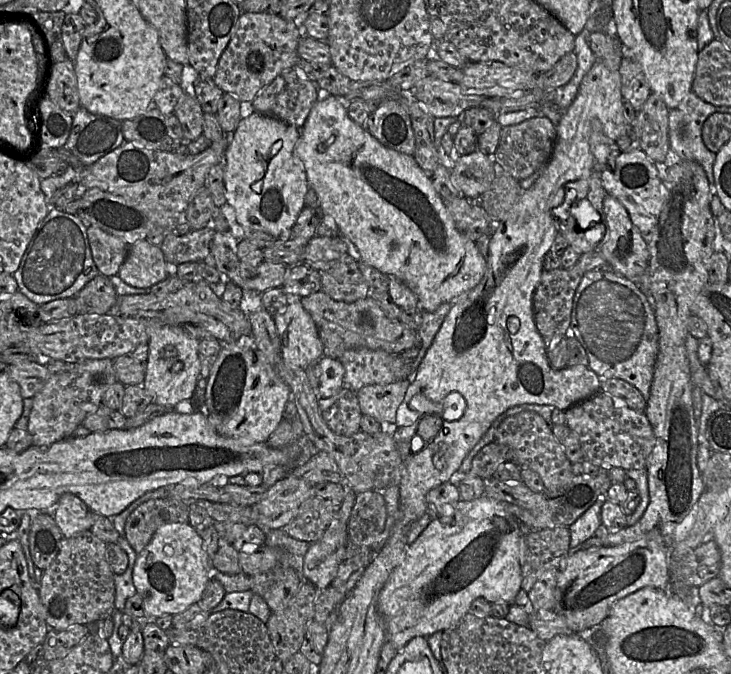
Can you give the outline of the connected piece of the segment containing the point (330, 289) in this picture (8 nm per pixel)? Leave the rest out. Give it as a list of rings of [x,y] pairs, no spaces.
[[[349,256],[321,272],[321,291],[333,300],[352,303],[369,296],[370,287],[361,273],[358,262]]]

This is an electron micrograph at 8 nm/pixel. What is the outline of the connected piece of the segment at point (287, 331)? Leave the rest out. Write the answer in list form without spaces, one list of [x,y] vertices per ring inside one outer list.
[[[289,297],[289,305],[280,314],[274,315],[277,333],[280,338],[280,357],[293,369],[307,370],[323,357],[323,344],[317,326],[300,302],[302,297]]]

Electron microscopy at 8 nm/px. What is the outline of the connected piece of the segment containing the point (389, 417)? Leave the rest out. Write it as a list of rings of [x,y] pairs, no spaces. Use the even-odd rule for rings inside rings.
[[[409,378],[385,385],[368,385],[356,392],[361,413],[379,422],[396,422],[397,410],[410,385]]]

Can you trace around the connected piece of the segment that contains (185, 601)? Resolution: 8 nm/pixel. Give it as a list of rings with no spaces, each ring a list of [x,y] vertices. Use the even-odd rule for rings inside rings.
[[[176,522],[176,523],[168,523],[168,524],[165,524],[165,525],[161,526],[161,527],[155,532],[155,534],[153,535],[151,541],[148,543],[148,545],[147,545],[140,553],[137,554],[137,560],[136,560],[136,563],[135,563],[135,565],[134,565],[134,570],[133,570],[133,583],[134,583],[134,586],[135,586],[136,590],[137,590],[137,593],[142,597],[142,600],[143,600],[143,603],[144,603],[144,610],[145,610],[147,616],[149,617],[149,620],[148,620],[147,622],[142,622],[142,623],[141,623],[141,624],[142,624],[142,629],[143,629],[143,626],[144,626],[146,623],[148,623],[148,622],[155,622],[155,619],[156,619],[156,618],[158,618],[158,617],[160,617],[160,616],[162,616],[162,615],[164,615],[164,614],[170,614],[170,615],[173,616],[173,615],[176,615],[176,614],[179,614],[179,613],[185,611],[185,610],[186,610],[187,608],[189,608],[191,605],[197,604],[197,603],[202,599],[202,595],[203,595],[203,593],[204,593],[204,591],[205,591],[205,588],[206,588],[206,586],[207,586],[207,584],[208,584],[208,582],[209,582],[209,580],[212,578],[212,573],[213,573],[212,562],[210,561],[210,559],[209,559],[209,557],[208,557],[208,555],[207,555],[207,552],[206,552],[205,549],[204,549],[203,539],[202,539],[200,533],[199,533],[195,528],[193,528],[193,527],[189,524],[189,522],[188,522],[188,523],[178,523],[178,522]]]

